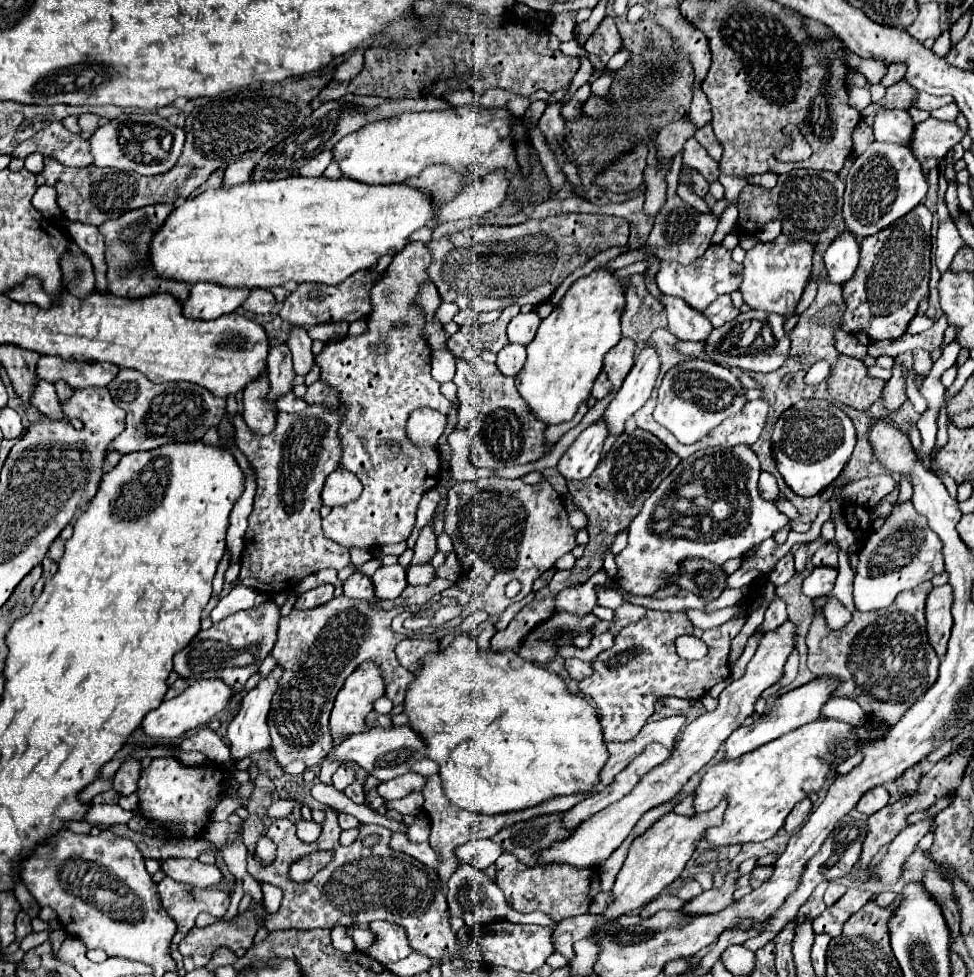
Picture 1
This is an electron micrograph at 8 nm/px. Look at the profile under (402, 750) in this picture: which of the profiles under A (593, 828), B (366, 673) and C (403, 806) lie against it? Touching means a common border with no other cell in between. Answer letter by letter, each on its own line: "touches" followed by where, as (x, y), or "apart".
A: apart
B: touches (350, 735)
C: apart

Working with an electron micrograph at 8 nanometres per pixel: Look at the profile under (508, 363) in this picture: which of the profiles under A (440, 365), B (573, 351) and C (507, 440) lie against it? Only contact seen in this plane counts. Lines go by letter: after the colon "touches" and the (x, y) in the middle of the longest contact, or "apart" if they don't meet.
A: apart
B: touches (524, 361)
C: touches (501, 372)

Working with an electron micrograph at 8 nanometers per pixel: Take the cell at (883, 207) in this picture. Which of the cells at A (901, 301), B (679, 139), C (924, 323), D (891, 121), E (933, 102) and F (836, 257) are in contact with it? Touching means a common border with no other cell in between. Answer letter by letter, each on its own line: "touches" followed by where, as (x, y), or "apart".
A: touches (892, 223)
B: apart
C: apart
D: touches (892, 142)
E: apart
F: touches (853, 235)

